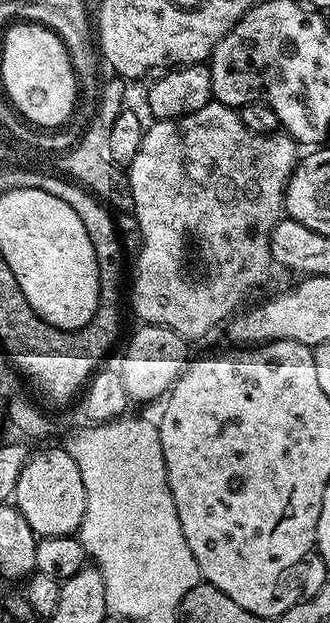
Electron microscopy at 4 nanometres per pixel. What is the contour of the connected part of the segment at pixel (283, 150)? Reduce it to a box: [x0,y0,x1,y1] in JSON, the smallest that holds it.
[127,100,299,339]

